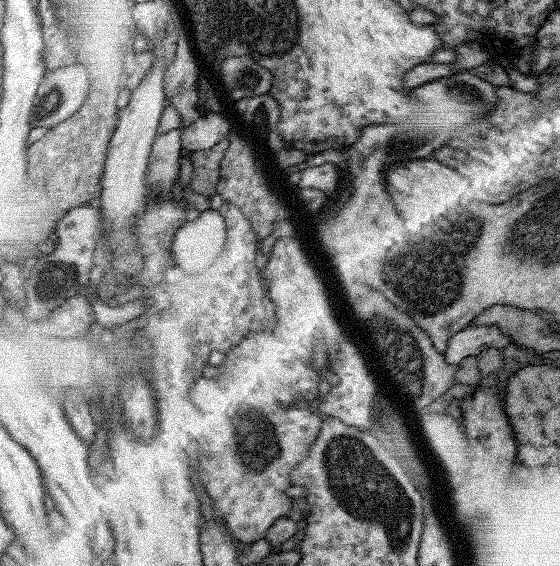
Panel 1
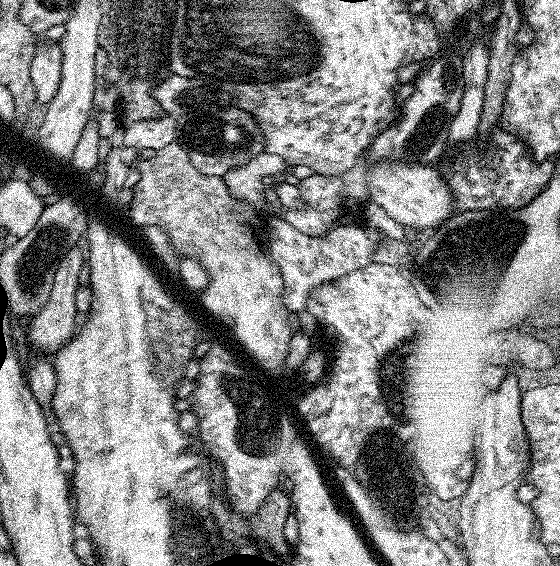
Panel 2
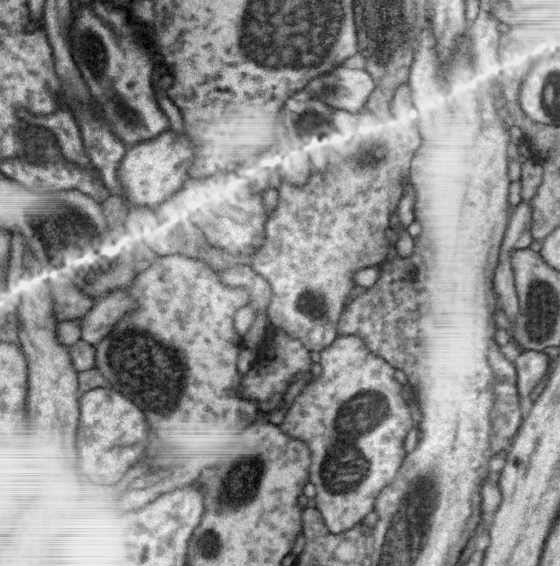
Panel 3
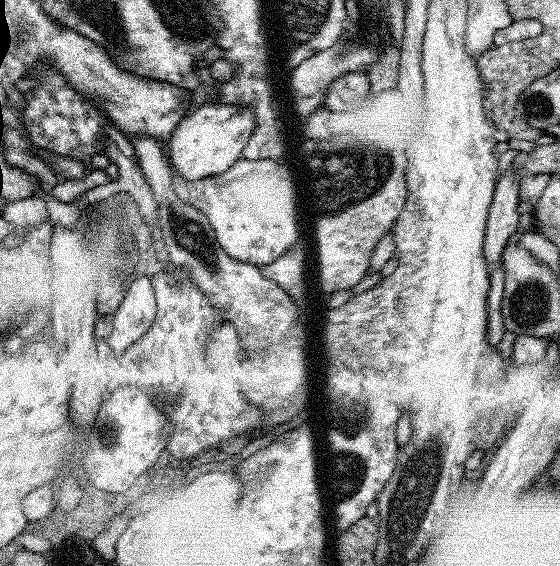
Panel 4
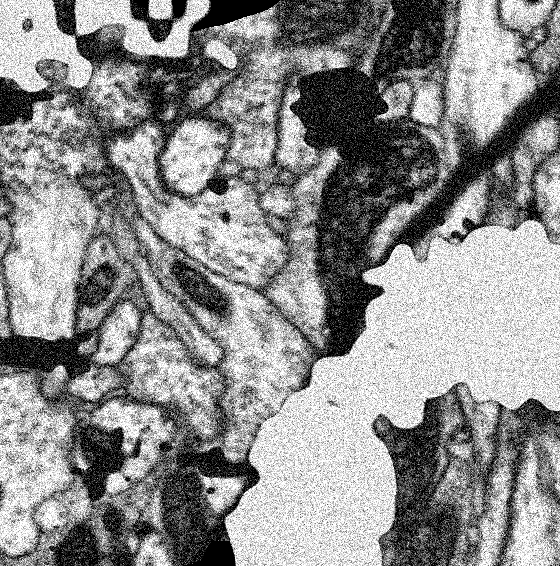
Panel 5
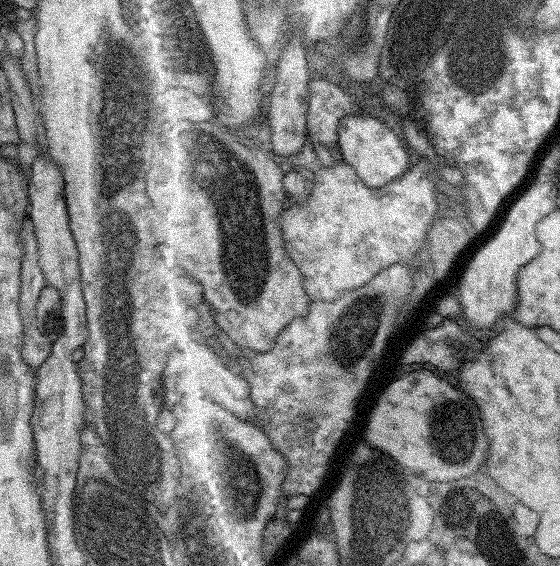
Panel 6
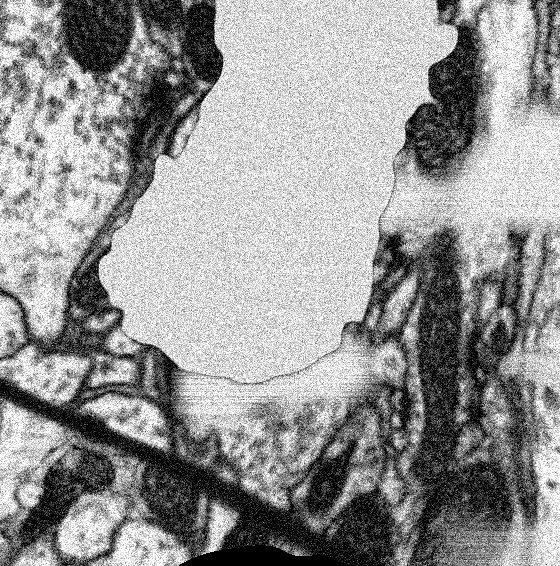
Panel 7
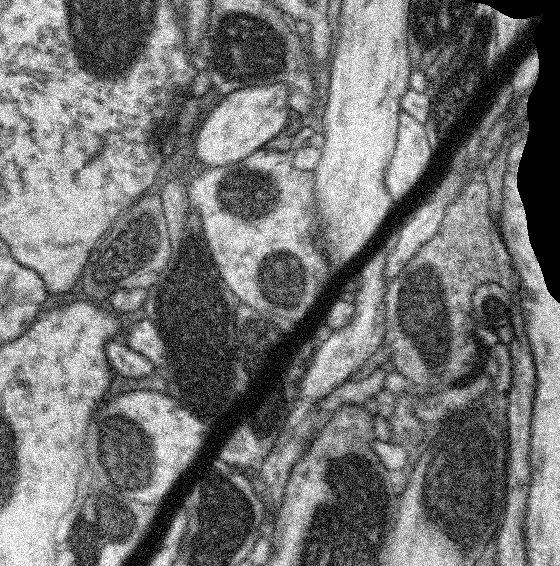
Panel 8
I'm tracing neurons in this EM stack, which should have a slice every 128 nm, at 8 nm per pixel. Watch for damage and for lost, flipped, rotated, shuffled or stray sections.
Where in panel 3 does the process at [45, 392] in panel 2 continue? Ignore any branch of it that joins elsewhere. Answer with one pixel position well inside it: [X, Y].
[532, 366]

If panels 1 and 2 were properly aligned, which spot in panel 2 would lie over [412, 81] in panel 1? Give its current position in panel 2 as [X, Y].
[420, 84]

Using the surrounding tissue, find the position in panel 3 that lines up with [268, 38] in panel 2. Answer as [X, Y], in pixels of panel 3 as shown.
[271, 19]

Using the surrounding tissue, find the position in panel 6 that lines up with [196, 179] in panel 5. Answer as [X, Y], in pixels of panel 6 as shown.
[375, 179]

